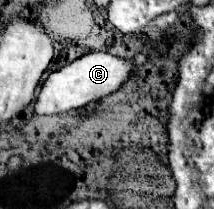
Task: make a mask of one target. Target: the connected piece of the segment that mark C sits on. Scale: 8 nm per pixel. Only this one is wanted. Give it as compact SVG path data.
M95 52L95 54L81 56L79 60L71 62L69 66L63 66L49 74L49 78L43 82L41 92L35 100L35 114L41 116L41 114L69 112L69 110L83 108L95 100L101 100L101 98L113 94L131 76L133 64L143 64L143 62L145 62L145 56L141 56L141 54L133 62L111 56L107 52Z

